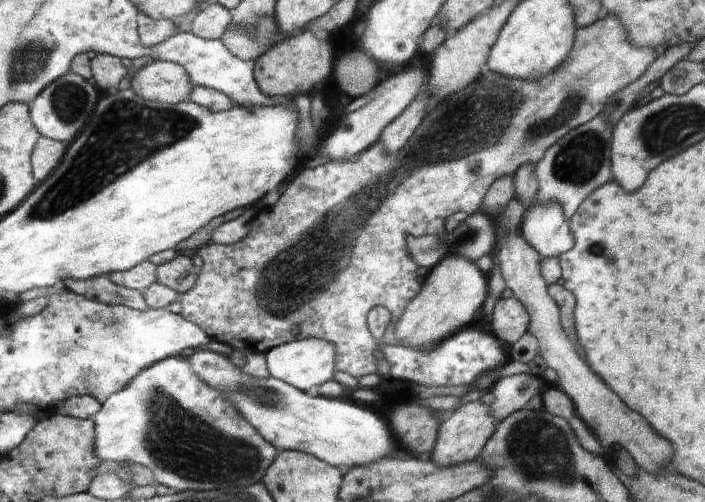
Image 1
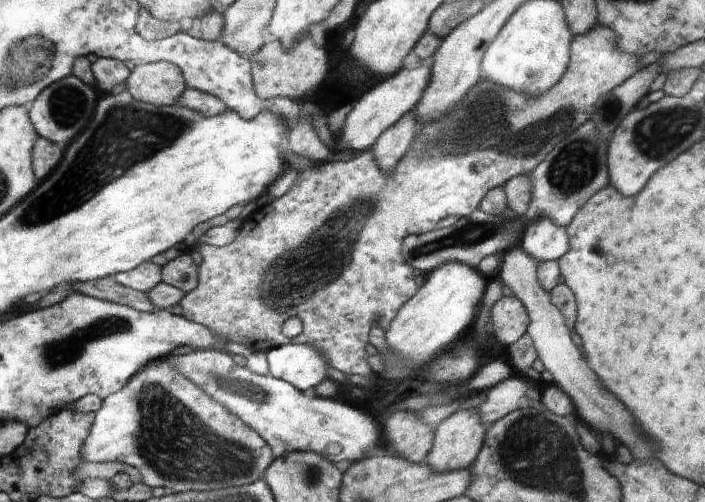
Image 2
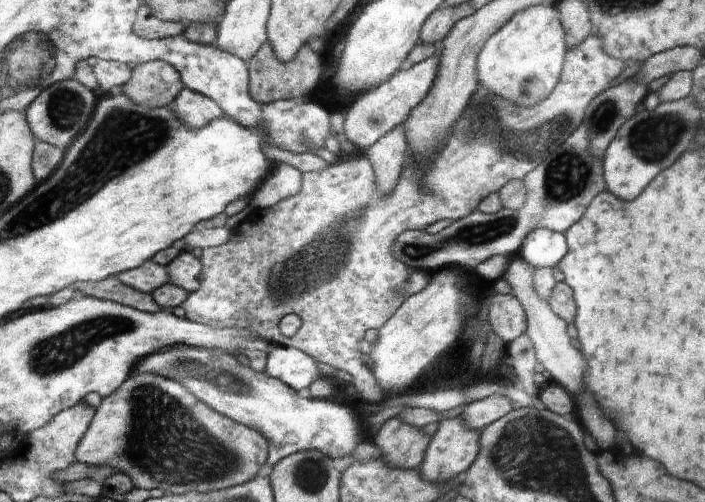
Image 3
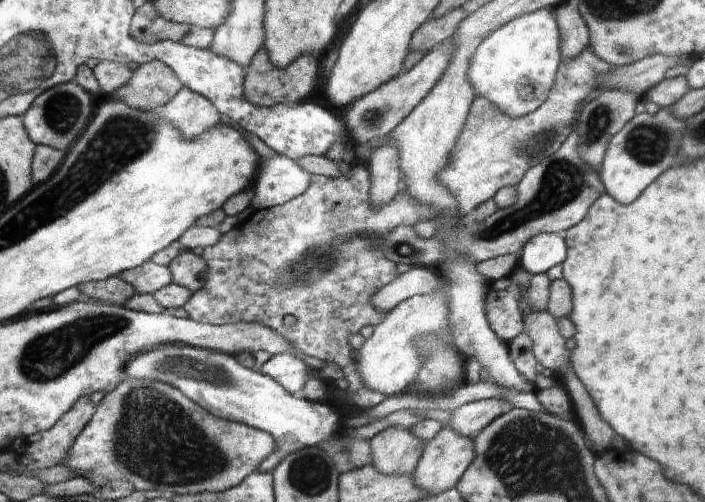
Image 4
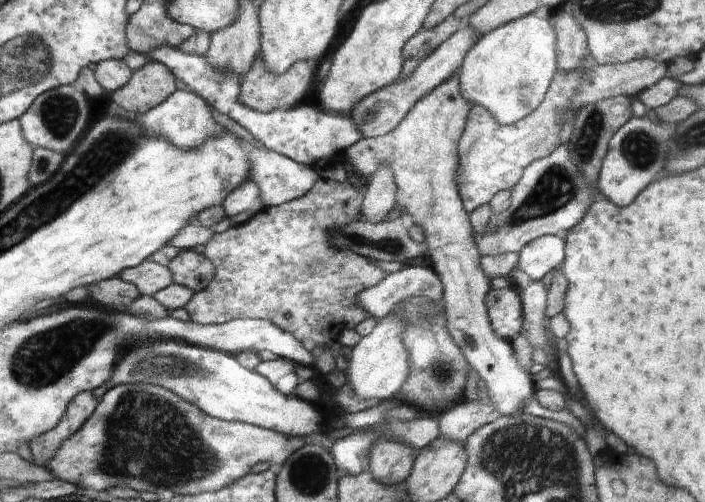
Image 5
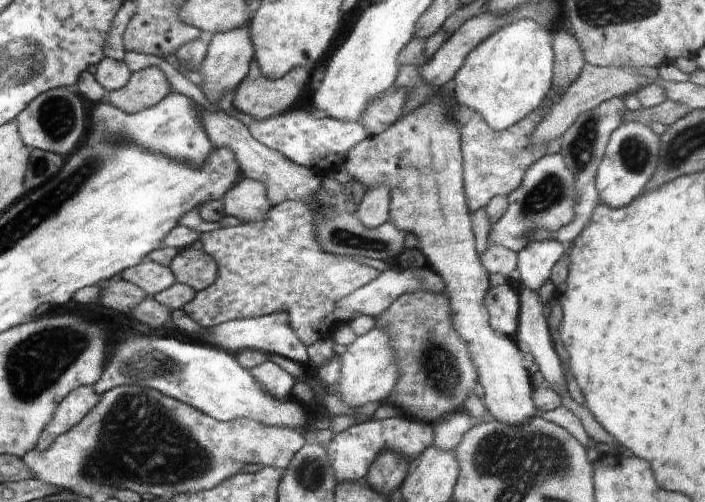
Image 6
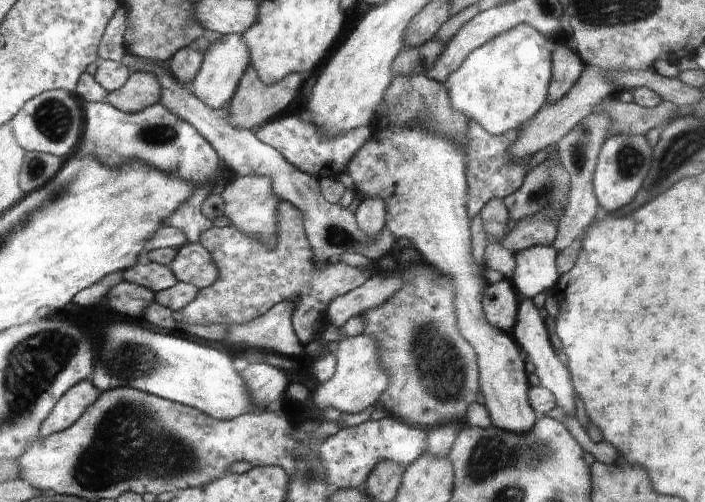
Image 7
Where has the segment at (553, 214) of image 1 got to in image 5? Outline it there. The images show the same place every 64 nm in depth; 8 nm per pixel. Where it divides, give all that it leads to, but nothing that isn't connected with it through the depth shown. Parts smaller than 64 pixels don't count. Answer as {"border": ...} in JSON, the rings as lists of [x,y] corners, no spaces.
{"border":[[[545,235],[532,240],[519,253],[518,267],[524,271],[532,281],[538,281],[564,263],[564,239],[562,239],[560,235]]]}

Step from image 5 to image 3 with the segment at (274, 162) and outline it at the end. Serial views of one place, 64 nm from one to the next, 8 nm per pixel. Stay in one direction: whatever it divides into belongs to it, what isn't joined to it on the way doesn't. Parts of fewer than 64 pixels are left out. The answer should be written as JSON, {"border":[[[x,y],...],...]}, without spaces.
{"border":[[[274,163],[272,173],[264,178],[262,186],[251,195],[250,204],[254,209],[274,207],[300,192],[302,182],[303,173],[300,170],[288,163]]]}

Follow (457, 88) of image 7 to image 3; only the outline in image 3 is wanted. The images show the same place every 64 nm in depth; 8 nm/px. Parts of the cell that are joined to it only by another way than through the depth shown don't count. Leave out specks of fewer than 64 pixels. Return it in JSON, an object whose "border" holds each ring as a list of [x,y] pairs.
{"border":[[[546,4],[521,11],[483,46],[477,58],[480,87],[520,107],[538,105],[556,89],[567,48],[566,31],[557,6]]]}

